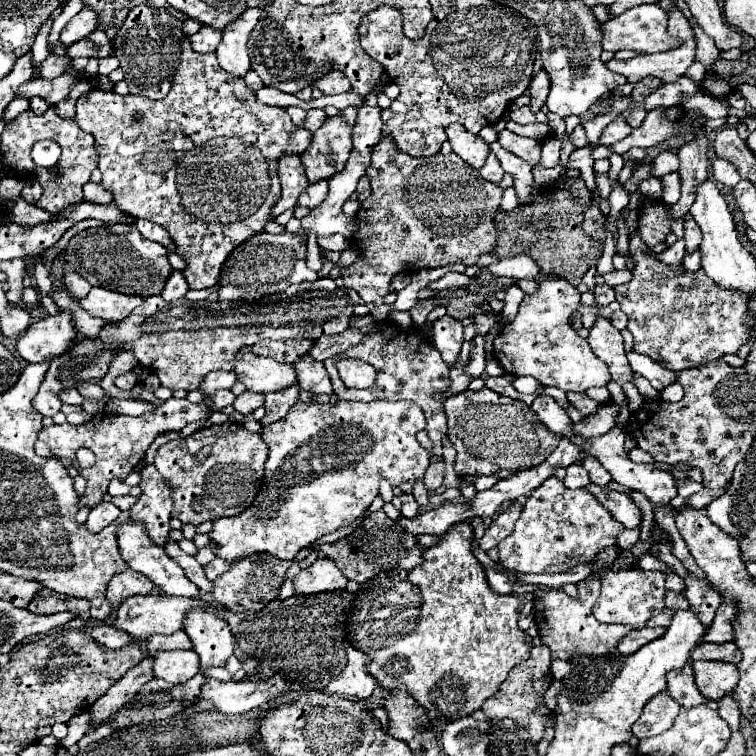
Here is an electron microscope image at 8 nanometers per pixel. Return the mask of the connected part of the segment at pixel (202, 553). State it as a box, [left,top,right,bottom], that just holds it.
[196,543,216,565]

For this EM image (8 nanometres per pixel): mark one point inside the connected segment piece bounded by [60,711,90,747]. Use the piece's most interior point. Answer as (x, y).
(77, 726)

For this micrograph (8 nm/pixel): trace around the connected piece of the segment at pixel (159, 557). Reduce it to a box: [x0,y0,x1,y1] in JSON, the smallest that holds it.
[117,511,198,597]

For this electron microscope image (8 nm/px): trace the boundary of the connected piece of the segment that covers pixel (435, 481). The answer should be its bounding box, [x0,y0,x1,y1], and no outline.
[424,459,444,491]

